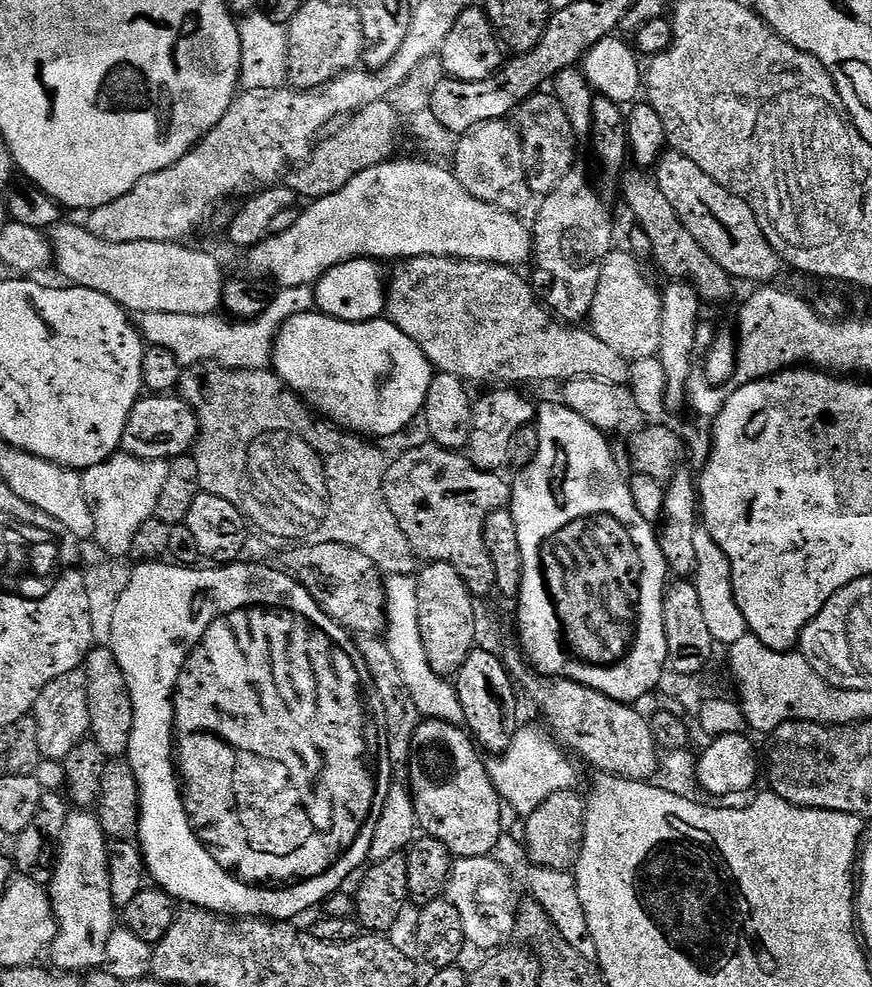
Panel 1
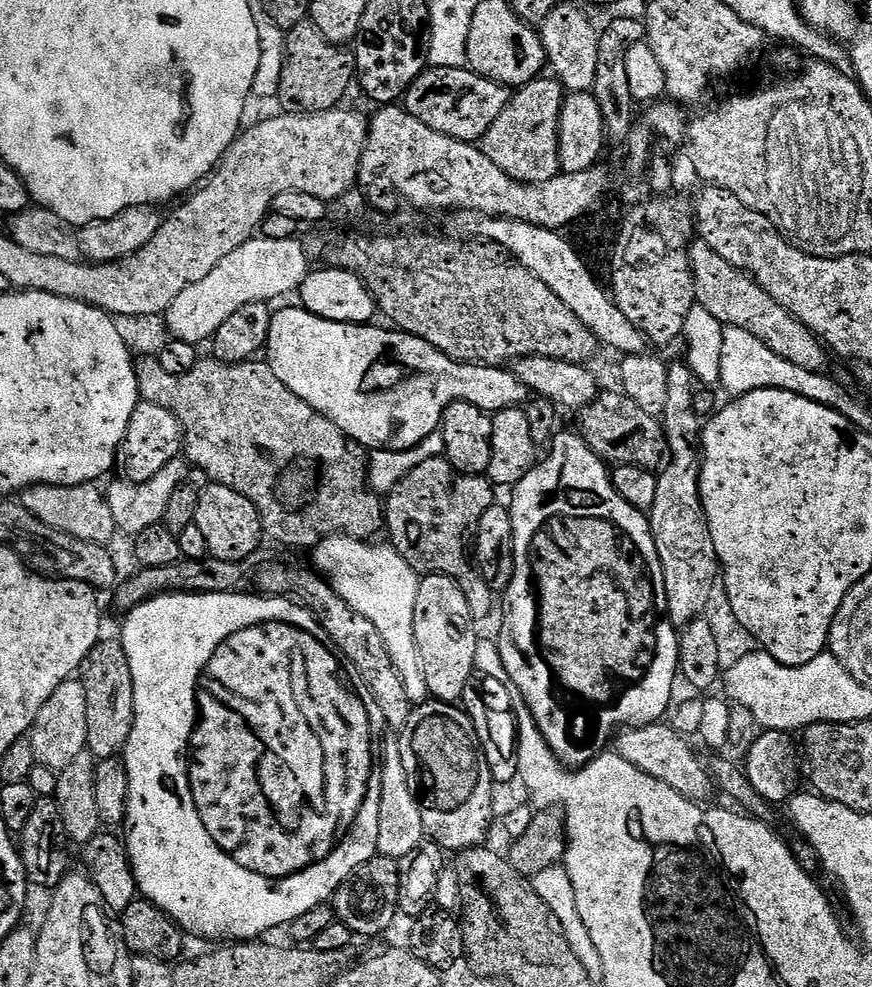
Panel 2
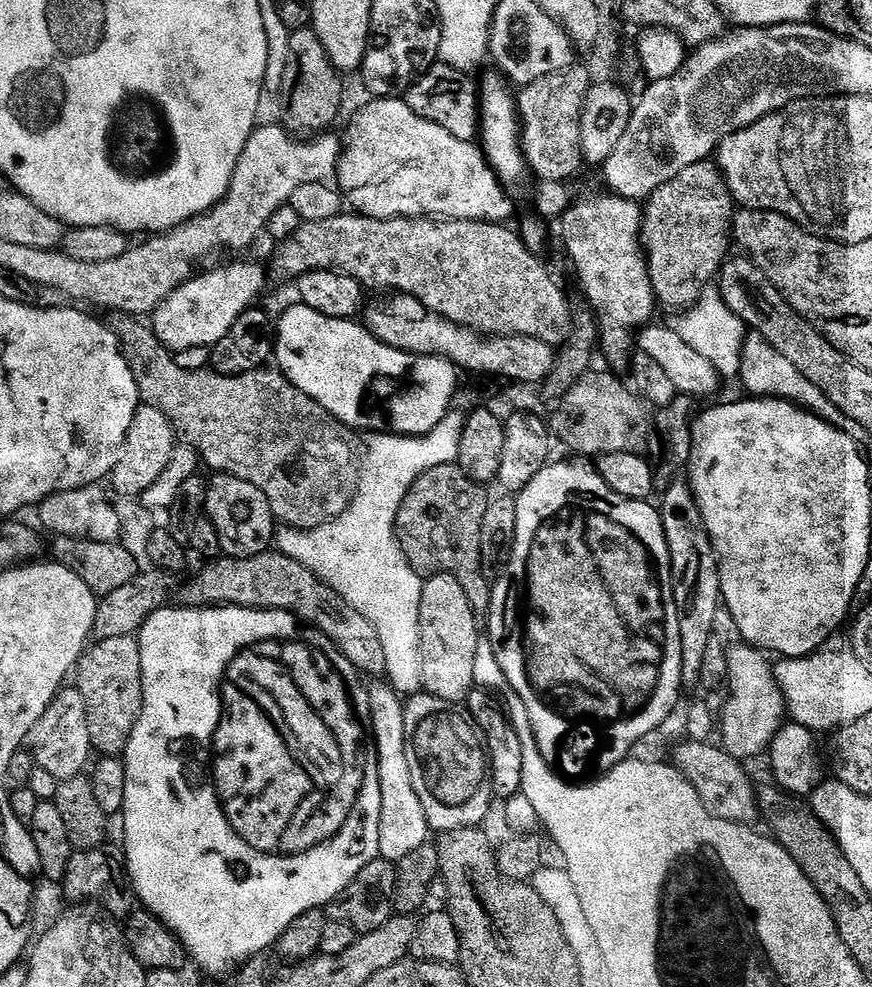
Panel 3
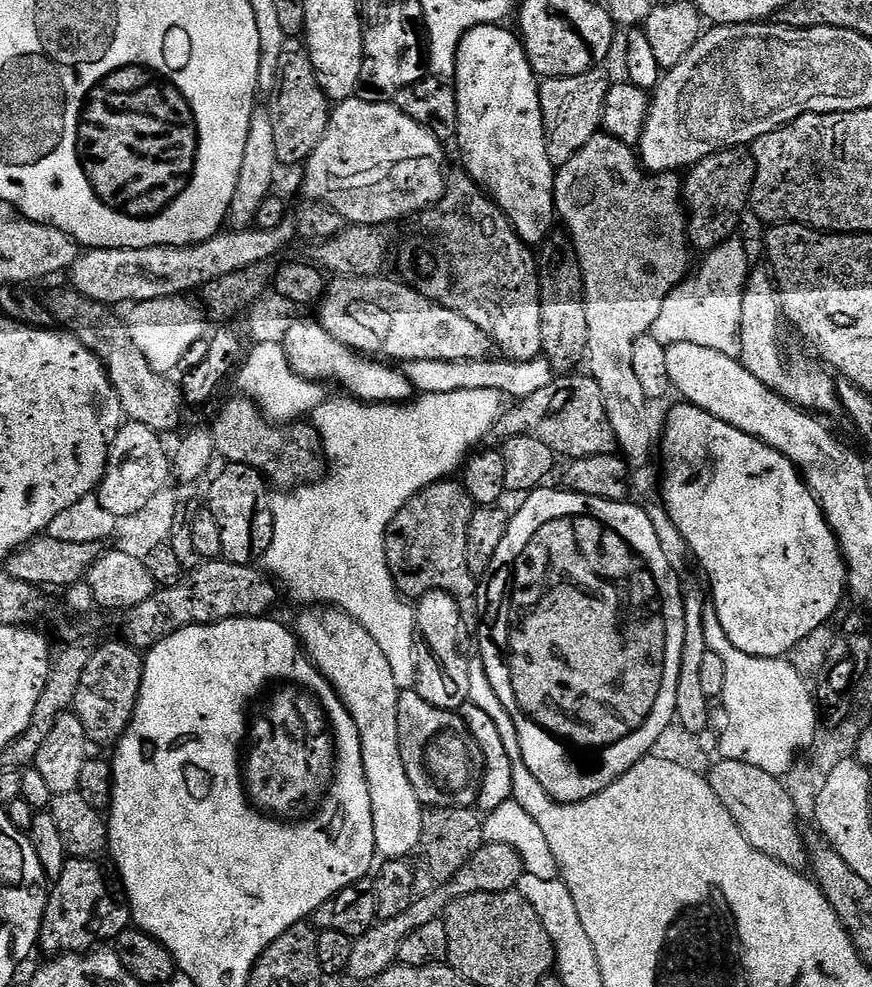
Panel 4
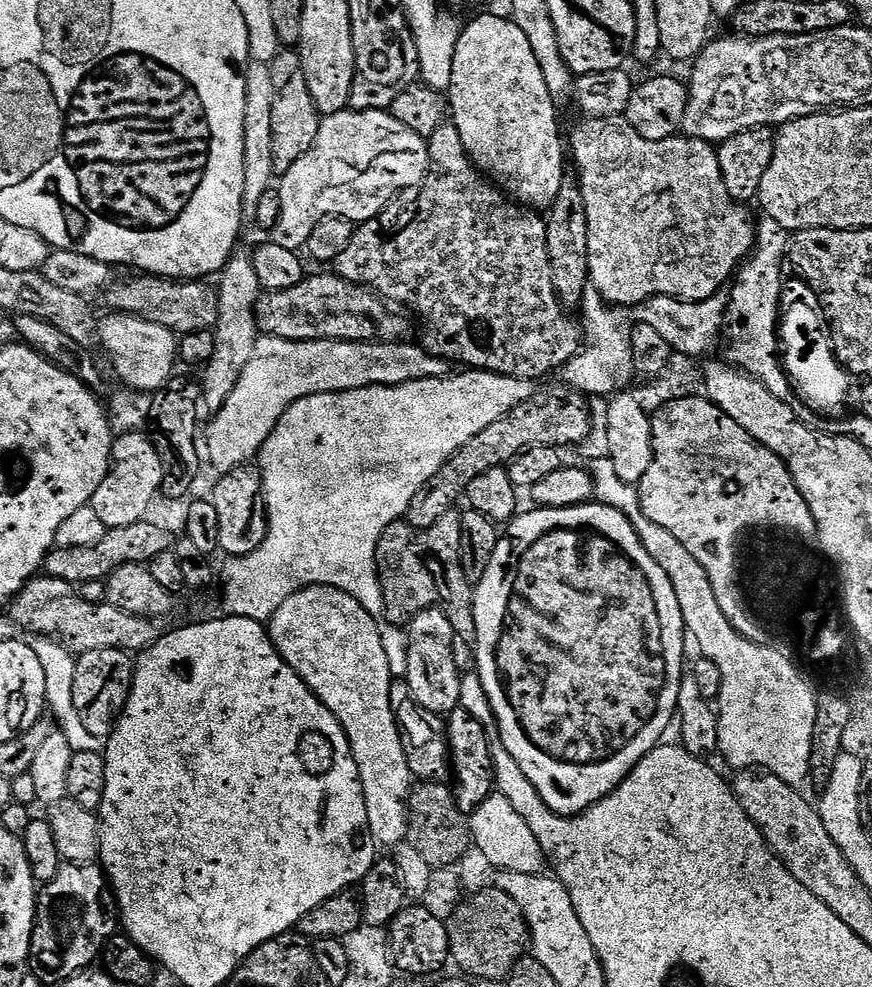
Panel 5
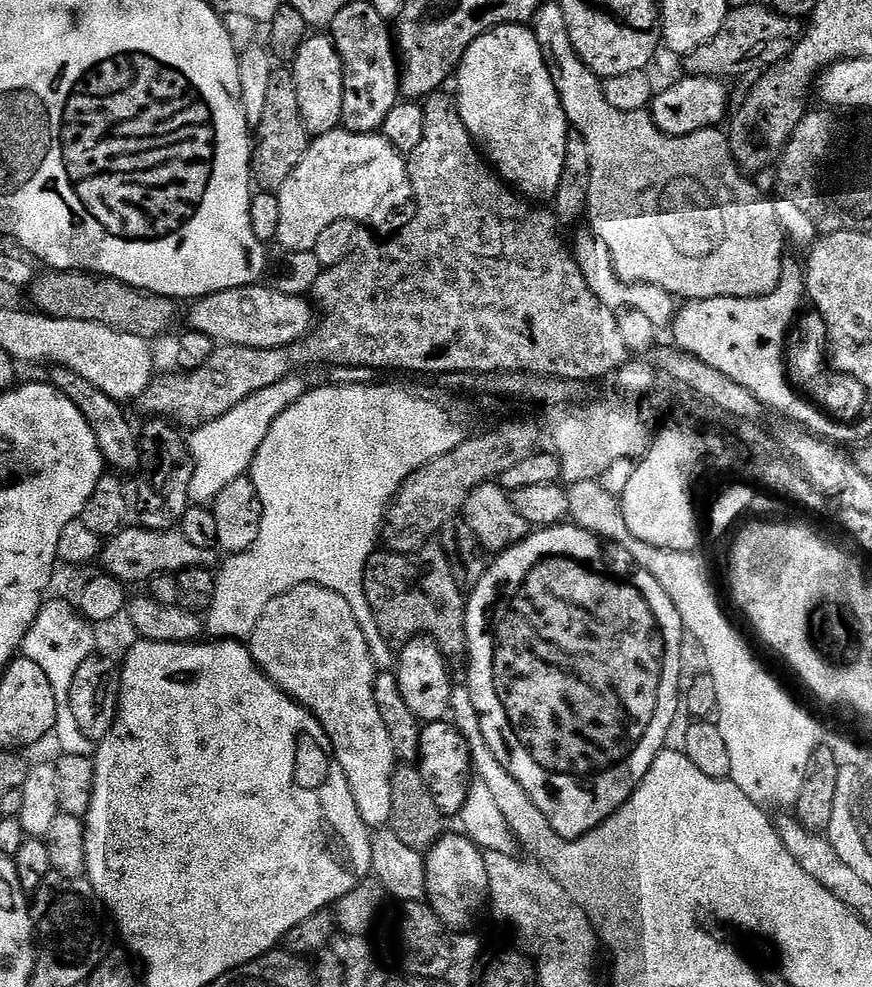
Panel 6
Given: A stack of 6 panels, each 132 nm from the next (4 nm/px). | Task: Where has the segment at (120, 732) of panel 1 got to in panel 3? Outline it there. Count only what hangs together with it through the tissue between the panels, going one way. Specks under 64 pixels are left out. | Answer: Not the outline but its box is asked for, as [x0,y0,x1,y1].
[74,635,142,757]

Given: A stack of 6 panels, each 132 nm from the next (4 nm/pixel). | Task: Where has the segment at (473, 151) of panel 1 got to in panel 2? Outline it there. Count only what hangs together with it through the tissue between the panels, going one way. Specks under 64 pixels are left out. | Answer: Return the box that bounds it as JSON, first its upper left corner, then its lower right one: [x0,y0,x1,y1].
[482,78,566,184]

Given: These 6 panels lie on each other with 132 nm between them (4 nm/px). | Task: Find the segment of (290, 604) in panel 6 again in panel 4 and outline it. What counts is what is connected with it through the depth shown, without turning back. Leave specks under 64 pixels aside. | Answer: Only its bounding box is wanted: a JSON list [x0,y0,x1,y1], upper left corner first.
[294,607,426,860]

